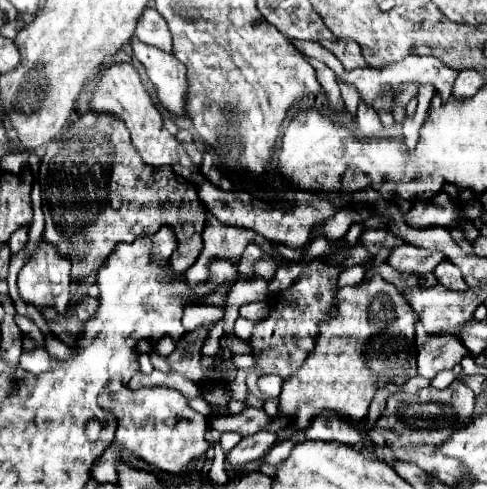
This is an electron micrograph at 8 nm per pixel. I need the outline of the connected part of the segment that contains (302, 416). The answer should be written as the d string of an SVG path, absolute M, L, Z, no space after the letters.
M373 276L359 286L339 288L337 300L337 316L321 324L319 344L315 344L315 350L307 356L303 366L283 382L279 411L295 415L289 424L293 430L307 428L321 410L337 410L347 414L353 424L356 420L361 422L367 418L369 404L381 386L405 384L417 374L415 322L419 318L407 306L407 298L403 298L401 290L381 276Z

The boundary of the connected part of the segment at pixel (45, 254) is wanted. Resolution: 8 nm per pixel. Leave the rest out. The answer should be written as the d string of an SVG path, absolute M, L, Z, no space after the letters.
M43 240L37 242L37 250L29 254L29 260L19 272L19 294L27 302L31 302L35 308L45 308L53 306L61 314L67 312L71 304L71 288L73 288L73 278L71 278L71 260L69 256L59 254L59 250L53 244L47 244Z

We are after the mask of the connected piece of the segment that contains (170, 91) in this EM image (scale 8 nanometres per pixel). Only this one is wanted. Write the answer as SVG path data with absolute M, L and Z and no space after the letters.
M137 38L131 40L135 58L143 64L151 84L157 90L159 102L177 116L185 116L183 102L187 94L187 70L185 66L173 56L155 46L147 46Z

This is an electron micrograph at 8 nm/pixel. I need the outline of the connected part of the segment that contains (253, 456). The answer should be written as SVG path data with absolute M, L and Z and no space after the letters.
M267 430L255 432L255 434L251 434L251 436L243 436L243 440L227 454L227 462L237 468L237 466L241 466L241 464L259 460L259 458L265 456L265 452L267 452L275 442L277 442L277 436L271 434L271 432L267 432Z

